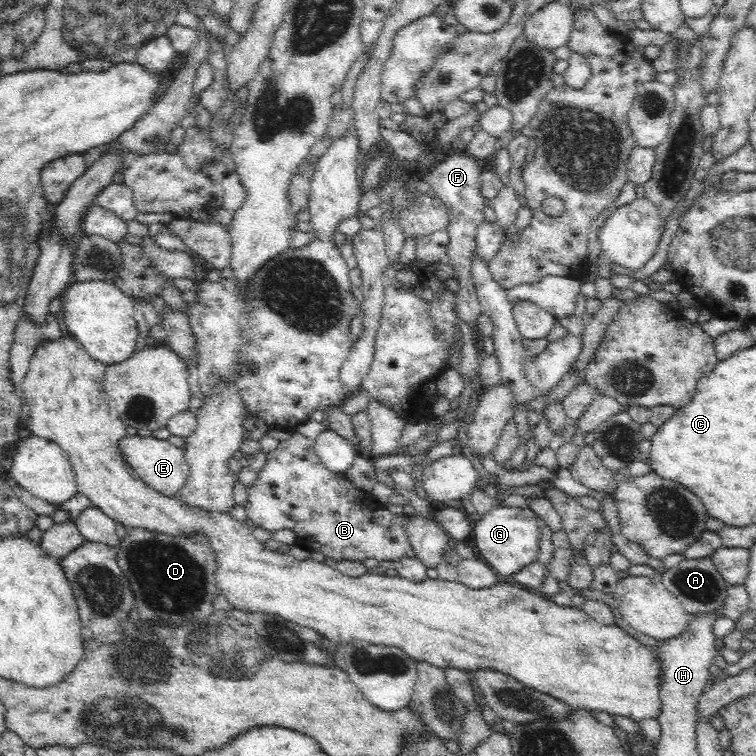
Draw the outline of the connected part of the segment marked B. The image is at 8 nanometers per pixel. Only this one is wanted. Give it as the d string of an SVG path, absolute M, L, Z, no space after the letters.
M294 431L288 440L279 442L277 448L266 453L266 465L258 472L258 479L252 488L247 489L248 505L245 507L247 518L257 527L276 532L288 529L294 532L300 545L310 552L318 552L336 563L342 560L360 561L376 559L377 561L398 561L413 558L414 550L410 547L404 531L403 514L390 513L385 506L368 496L343 473L328 471L322 460L316 455L315 442Z

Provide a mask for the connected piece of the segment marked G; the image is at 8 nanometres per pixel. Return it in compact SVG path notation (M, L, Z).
M510 506L492 507L486 514L481 515L479 521L474 521L471 530L471 536L474 536L474 544L480 550L480 554L488 563L488 566L502 576L512 576L522 571L526 566L534 563L537 560L539 552L538 542L540 542L540 529L536 523L537 514L530 509Z

